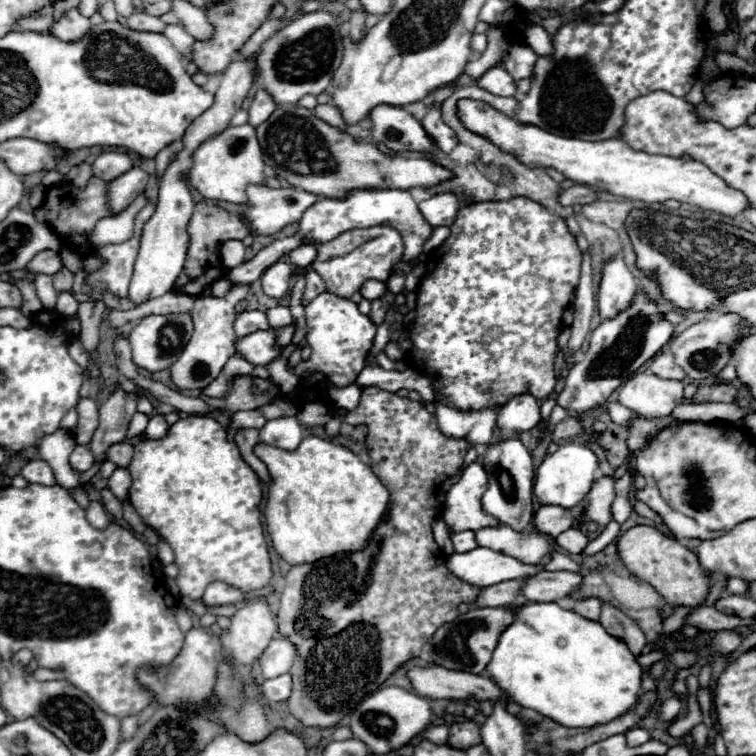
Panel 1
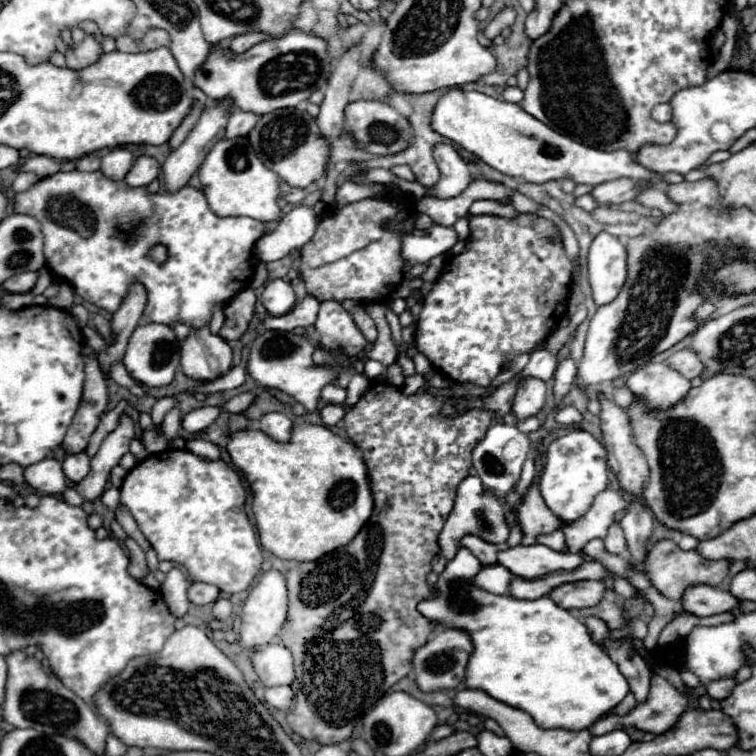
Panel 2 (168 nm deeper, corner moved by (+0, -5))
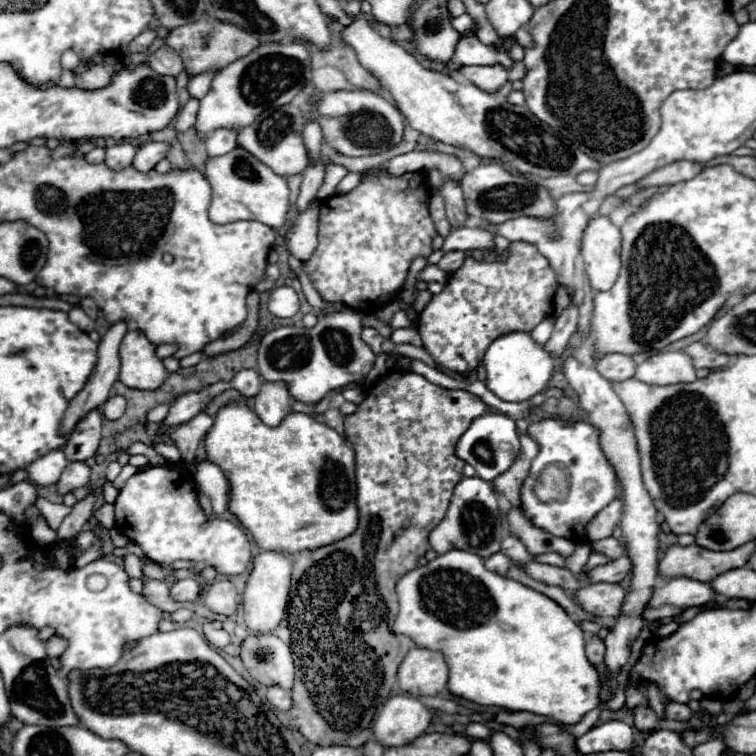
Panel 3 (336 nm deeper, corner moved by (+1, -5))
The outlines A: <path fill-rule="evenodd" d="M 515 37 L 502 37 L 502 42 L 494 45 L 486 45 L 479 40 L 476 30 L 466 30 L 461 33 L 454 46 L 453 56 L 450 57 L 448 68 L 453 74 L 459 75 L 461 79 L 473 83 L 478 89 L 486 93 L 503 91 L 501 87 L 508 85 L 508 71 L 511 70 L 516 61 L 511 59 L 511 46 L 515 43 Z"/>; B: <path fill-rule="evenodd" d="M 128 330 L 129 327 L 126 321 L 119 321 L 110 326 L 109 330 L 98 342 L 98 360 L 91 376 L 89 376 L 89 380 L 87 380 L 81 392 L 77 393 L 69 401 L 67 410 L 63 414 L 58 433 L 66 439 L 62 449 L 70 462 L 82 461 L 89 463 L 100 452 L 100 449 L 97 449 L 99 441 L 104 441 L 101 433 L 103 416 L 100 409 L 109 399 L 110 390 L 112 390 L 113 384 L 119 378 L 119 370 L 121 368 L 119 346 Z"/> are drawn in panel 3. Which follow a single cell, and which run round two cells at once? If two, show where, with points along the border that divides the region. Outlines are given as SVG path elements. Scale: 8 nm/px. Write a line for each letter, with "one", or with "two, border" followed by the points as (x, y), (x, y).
A: two, border (507, 71), (500, 64), (491, 64), (468, 65), (460, 68), (457, 73)
B: two, border (99, 410), (96, 409), (89, 412), (75, 426), (68, 439)

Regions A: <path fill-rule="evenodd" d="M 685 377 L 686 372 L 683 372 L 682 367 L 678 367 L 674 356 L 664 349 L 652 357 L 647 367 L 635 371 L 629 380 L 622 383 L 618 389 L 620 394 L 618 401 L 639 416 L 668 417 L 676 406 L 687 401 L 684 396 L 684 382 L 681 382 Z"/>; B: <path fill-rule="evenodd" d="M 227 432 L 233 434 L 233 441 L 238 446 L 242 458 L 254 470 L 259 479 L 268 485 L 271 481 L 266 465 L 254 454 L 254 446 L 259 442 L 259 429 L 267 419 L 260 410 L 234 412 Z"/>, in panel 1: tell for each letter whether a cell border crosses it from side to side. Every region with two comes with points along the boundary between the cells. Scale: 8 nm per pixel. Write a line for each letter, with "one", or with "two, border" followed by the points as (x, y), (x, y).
A: two, border (647, 366), (655, 375), (680, 381)
B: two, border (258, 429), (256, 427), (241, 427), (234, 435)

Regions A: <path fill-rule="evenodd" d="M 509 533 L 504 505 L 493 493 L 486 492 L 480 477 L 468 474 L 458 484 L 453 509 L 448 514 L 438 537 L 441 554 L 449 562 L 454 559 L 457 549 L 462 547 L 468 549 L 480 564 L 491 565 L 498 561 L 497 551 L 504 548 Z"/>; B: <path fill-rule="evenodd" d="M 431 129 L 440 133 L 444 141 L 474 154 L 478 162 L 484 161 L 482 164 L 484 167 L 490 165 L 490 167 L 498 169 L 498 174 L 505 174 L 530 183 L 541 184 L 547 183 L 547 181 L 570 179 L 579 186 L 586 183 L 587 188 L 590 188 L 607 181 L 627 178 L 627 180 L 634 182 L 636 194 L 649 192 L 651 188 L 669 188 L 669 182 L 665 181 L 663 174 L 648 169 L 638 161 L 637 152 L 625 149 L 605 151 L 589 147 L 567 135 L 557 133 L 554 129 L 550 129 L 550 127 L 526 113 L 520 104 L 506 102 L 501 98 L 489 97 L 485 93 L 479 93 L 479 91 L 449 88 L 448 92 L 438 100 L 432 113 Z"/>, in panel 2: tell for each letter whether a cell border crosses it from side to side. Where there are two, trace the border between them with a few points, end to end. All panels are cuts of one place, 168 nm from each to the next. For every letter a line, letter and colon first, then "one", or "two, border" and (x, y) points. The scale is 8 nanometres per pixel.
A: two, border (459, 546), (458, 542), (466, 534), (475, 534), (489, 542), (503, 546)
B: one

